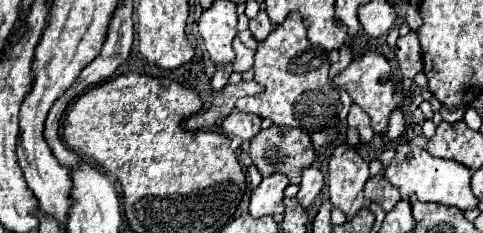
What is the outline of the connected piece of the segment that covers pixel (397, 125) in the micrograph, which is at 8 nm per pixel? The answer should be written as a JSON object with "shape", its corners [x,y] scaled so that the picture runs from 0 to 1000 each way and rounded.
{"shape":[[[824,455],[812,498],[807,498],[807,541],[803,541],[803,567],[799,567],[799,609],[807,601],[820,601],[836,558],[836,489],[832,489],[832,464]]]}

